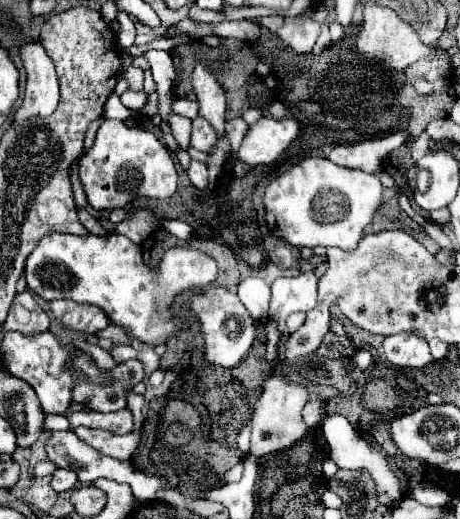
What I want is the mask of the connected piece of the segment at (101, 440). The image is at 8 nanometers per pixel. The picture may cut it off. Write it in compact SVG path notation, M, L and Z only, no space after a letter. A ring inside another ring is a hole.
M77 427L75 433L95 447L99 453L105 453L113 459L129 459L133 451L139 447L142 430L130 432L127 435L115 435L111 431L101 431L101 429L89 429L89 427Z

